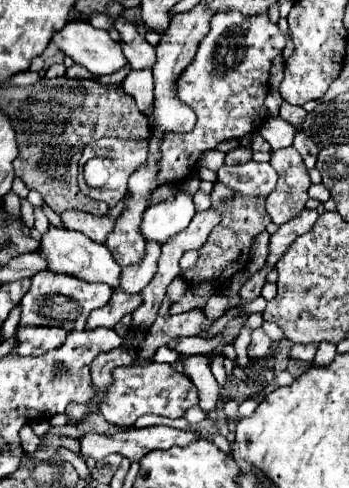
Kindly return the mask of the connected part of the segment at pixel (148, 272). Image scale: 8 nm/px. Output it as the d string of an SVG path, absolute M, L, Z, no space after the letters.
M154 240L146 242L146 254L144 258L134 264L134 266L126 266L122 268L122 284L120 288L130 292L130 294L138 294L142 292L142 288L154 278L156 274L156 262L160 256L160 244Z

